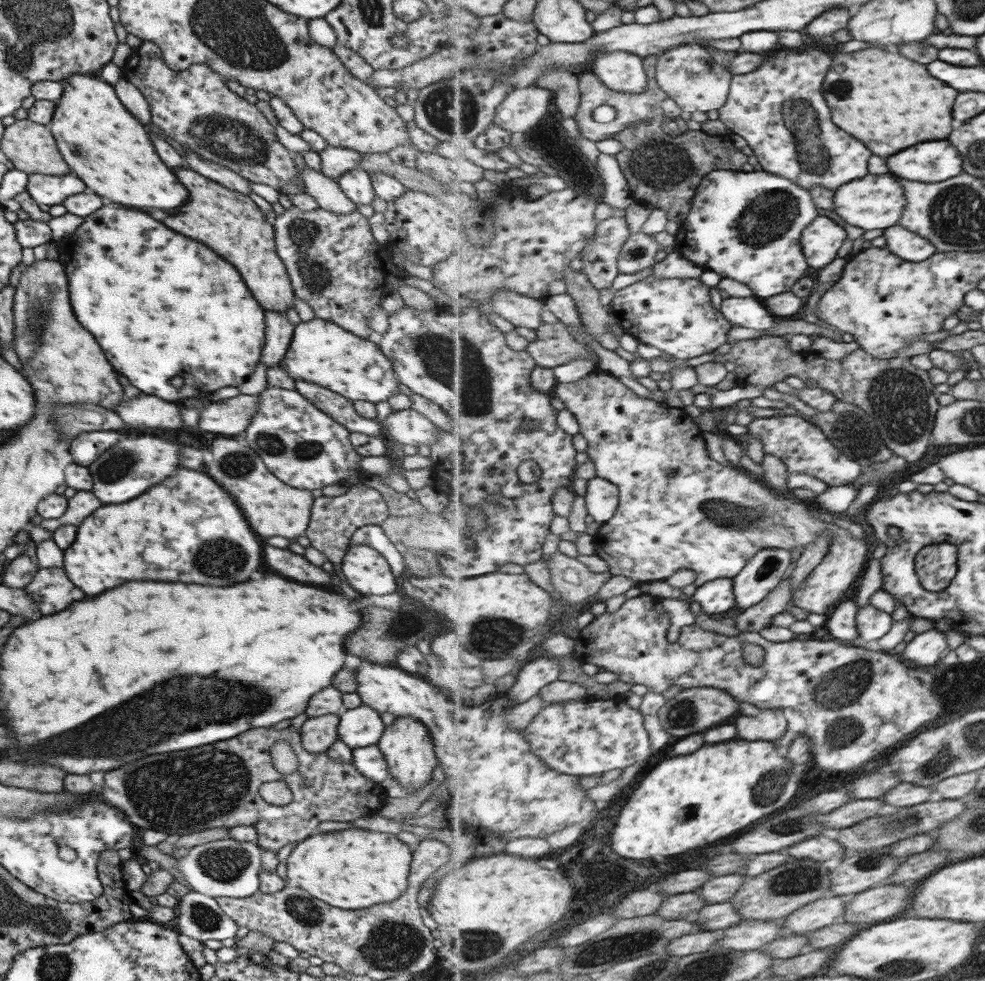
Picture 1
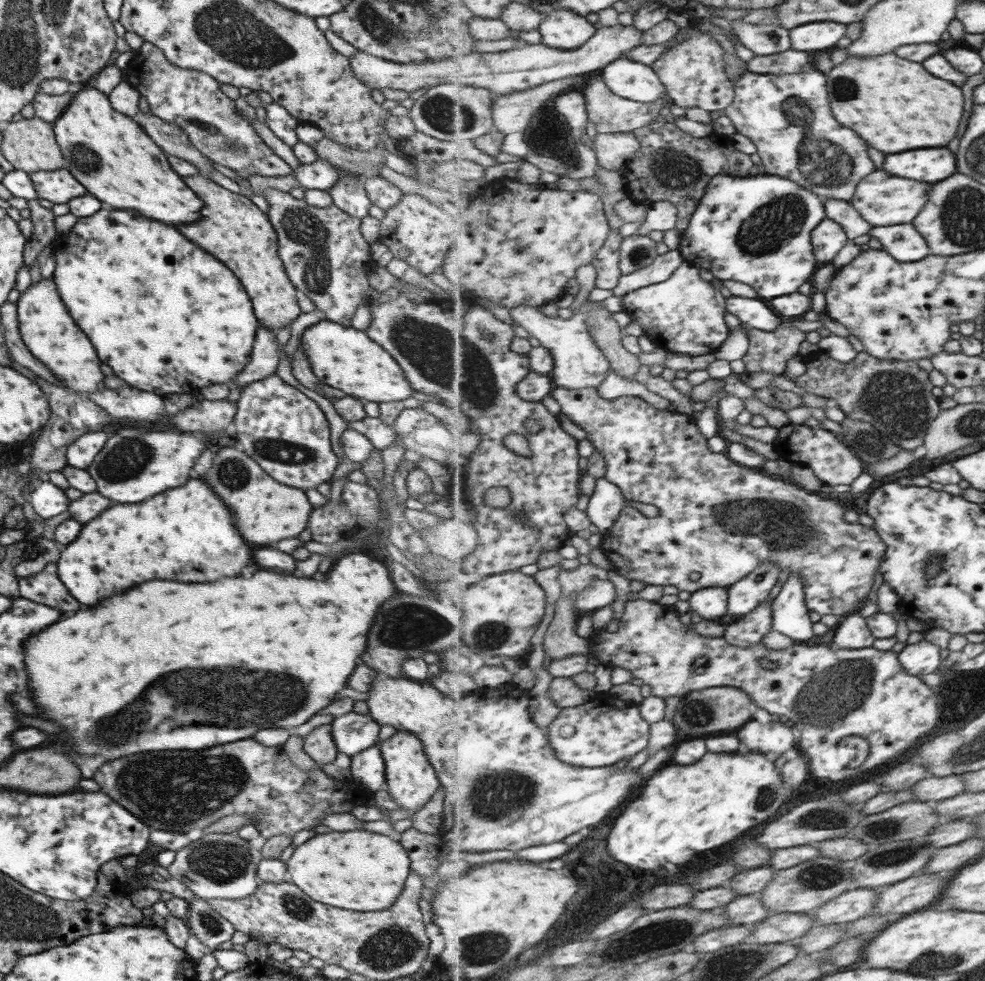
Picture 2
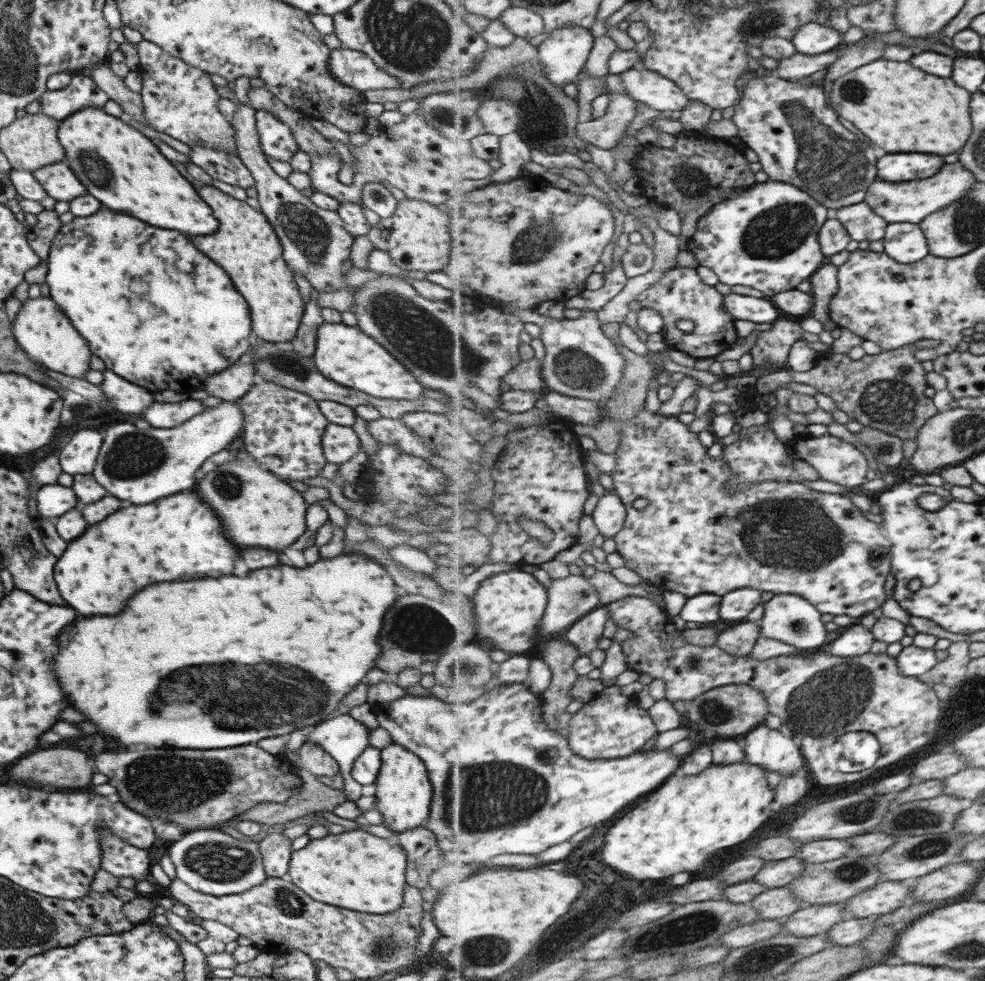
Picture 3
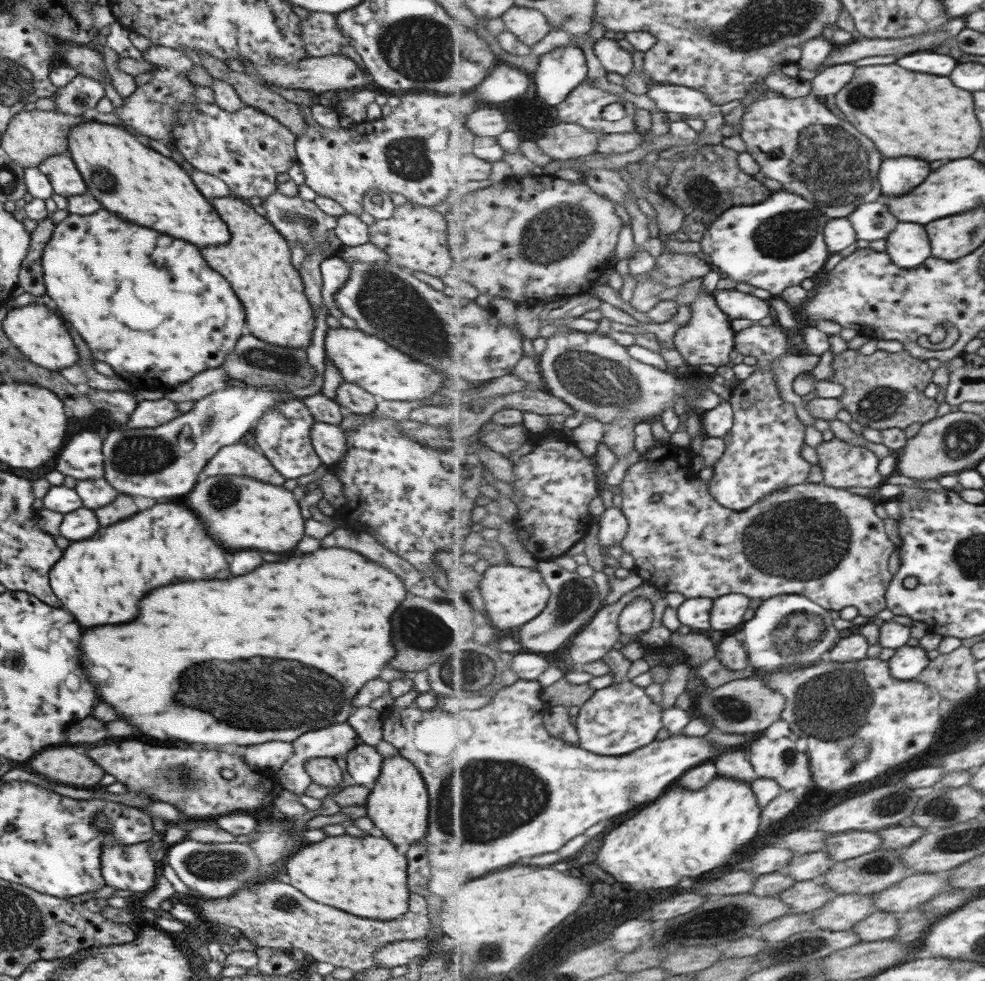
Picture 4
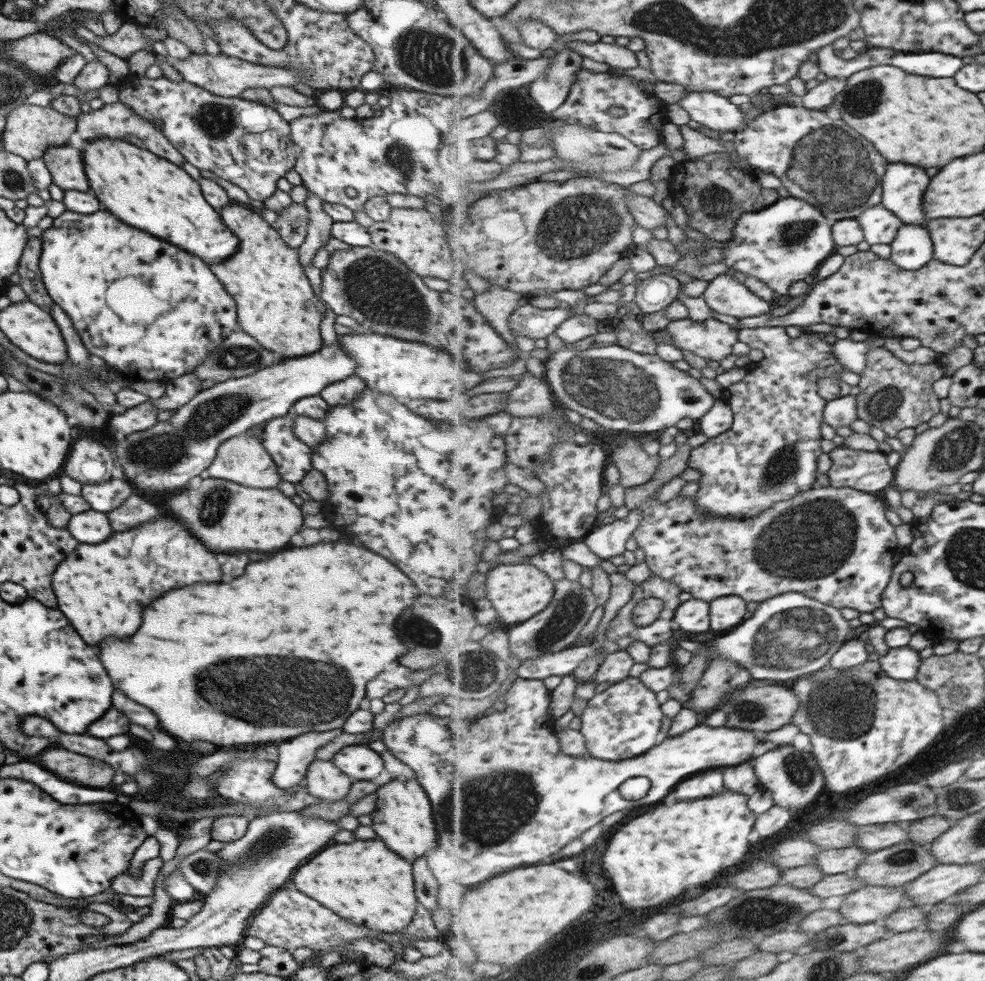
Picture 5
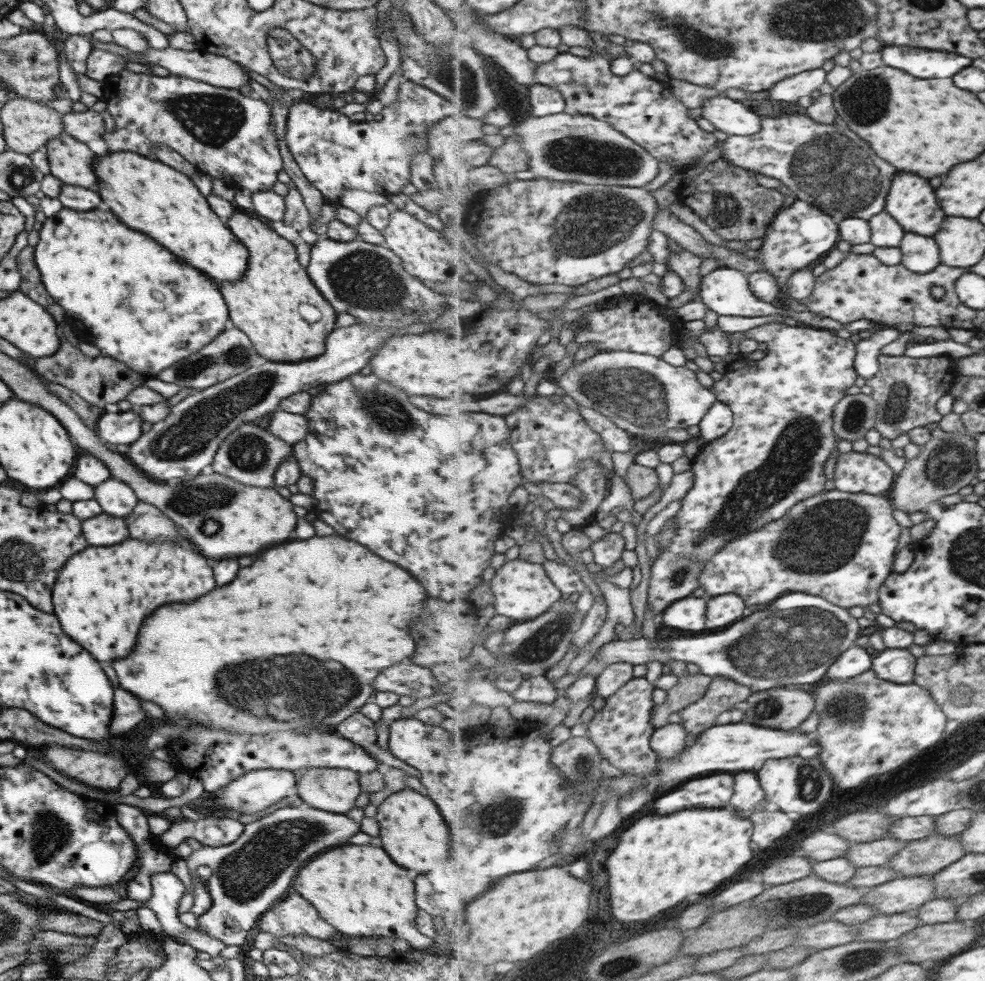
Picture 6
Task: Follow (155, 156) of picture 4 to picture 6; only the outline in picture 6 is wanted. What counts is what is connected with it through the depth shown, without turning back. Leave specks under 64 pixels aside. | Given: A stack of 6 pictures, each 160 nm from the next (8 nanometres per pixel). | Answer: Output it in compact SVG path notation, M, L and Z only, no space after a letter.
M131 151L106 152L95 156L92 167L97 178L99 198L127 228L155 238L157 244L187 262L187 266L201 270L217 286L243 276L247 249L226 225L221 224L188 176L153 157Z

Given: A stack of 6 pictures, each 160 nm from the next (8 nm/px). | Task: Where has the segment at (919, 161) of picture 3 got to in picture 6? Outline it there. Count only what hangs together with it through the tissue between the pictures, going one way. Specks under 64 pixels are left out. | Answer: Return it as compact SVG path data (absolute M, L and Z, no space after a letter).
M899 172L897 180L892 182L885 211L891 214L906 232L934 237L937 232L940 232L941 226L945 224L945 218L947 218L945 210L939 204L940 201L937 202L933 186L925 178L911 174L911 172Z

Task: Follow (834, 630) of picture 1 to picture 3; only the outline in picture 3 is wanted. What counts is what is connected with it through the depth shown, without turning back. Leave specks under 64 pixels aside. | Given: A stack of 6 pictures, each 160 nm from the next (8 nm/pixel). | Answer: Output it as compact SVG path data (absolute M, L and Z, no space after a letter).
M858 620L851 624L842 635L829 642L825 646L825 650L829 654L842 657L857 657L868 653L876 638L872 631L863 626Z

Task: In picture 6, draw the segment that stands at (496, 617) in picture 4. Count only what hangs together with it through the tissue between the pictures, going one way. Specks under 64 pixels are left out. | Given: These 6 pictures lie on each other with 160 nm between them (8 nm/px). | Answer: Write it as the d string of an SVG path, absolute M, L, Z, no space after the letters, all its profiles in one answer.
M521 558L507 561L491 573L489 579L493 582L491 587L494 601L491 610L503 616L515 618L515 620L528 621L540 617L565 596L549 578L544 565Z

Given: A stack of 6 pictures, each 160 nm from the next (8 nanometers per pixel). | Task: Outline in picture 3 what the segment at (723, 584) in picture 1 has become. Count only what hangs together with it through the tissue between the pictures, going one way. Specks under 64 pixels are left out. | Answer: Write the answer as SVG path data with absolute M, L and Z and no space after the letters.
M701 593L693 598L688 598L681 609L680 615L687 622L709 624L717 622L722 605L722 596L715 593Z

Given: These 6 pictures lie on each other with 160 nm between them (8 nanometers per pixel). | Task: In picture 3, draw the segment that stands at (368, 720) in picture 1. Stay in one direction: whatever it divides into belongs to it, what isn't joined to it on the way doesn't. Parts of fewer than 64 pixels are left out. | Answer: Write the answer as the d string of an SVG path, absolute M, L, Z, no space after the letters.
M334 714L307 734L305 742L319 746L338 765L343 779L343 794L348 801L361 796L361 785L351 778L350 771L355 758L368 746L369 731L348 714Z

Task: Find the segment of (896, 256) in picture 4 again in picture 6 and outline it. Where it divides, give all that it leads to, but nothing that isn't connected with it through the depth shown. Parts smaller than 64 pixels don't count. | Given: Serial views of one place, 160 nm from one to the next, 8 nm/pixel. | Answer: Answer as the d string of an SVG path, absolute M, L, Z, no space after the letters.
M907 232L900 250L902 263L917 274L929 274L941 266L940 249L933 237Z

